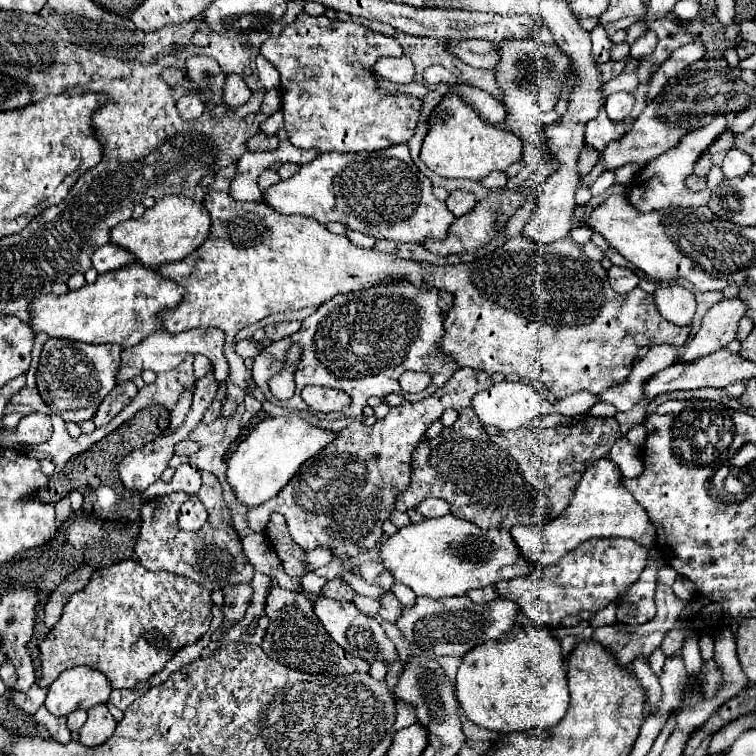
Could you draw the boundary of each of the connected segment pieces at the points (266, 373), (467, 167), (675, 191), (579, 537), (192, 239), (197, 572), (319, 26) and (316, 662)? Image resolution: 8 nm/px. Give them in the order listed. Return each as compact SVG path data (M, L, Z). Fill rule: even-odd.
M407 279L387 281L385 285L375 285L363 291L341 293L323 303L313 315L309 315L301 329L281 341L265 347L251 367L254 381L263 391L267 400L273 399L268 381L283 367L285 351L293 343L303 345L303 355L295 371L297 391L291 399L285 401L285 407L307 409L307 403L301 399L301 389L305 385L321 385L345 391L351 397L351 405L345 411L339 411L339 417L361 415L369 397L385 397L391 393L403 393L399 377L405 371L423 371L431 375L431 383L419 391L409 393L409 401L419 401L455 373L455 363L443 363L441 355L433 349L443 337L443 313L453 305L453 293L441 289L423 289L411 285Z
M457 95L443 97L441 105L429 119L429 133L423 141L421 159L429 169L449 179L475 179L481 181L491 171L505 171L511 163L521 159L521 139L509 131L485 125L477 113L465 105Z
M715 117L713 123L709 123L707 127L701 127L697 131L691 131L689 135L685 135L683 143L679 143L675 149L669 149L661 157L653 159L651 163L647 163L645 169L641 169L641 173L635 175L635 179L631 183L629 201L633 201L633 205L639 211L667 209L671 205L675 205L675 207L699 207L699 205L707 205L711 193L707 193L707 191L705 193L703 191L691 193L689 189L685 189L685 179L693 173L693 165L699 159L699 155L703 155L707 151L707 147L725 131L727 131L725 117Z
M601 459L587 467L573 501L559 517L547 525L511 527L511 535L525 559L537 563L541 569L555 565L565 553L593 537L629 537L641 545L655 545L655 527L645 507L623 487L623 473L611 459Z
M165 195L155 203L155 207L147 209L143 217L115 225L111 229L111 243L125 247L137 255L145 267L155 269L163 263L179 261L185 255L191 255L209 237L209 227L211 215L203 209L201 201L193 201L183 195Z
M203 473L203 485L197 497L209 511L209 519L195 533L183 531L177 523L179 503L189 501L191 495L177 491L163 497L155 497L143 505L141 529L139 529L137 543L133 547L135 555L139 557L139 563L151 571L169 571L181 577L189 577L209 591L223 589L235 583L249 583L253 579L255 569L243 553L241 537L231 523L231 511L223 503L223 489L219 479L211 473Z
M299 13L293 23L283 27L279 37L269 37L261 45L261 55L265 55L281 75L279 91L285 117L285 131L295 147L339 153L377 151L397 143L407 143L409 137L413 137L421 113L421 101L403 93L387 93L377 85L379 75L373 69L373 65L383 55L403 55L395 37L373 33L367 27L361 27L353 21L339 21L327 19L325 15Z
M273 585L267 597L265 613L269 615L271 621L261 641L261 649L275 661L297 671L321 673L321 675L347 675L353 671L369 671L369 661L347 653L327 635L317 615L313 613L313 605L309 603L307 597L285 591L279 585Z

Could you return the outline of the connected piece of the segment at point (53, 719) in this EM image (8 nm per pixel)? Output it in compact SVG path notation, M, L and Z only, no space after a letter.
M41 705L41 707L37 709L37 713L35 713L35 721L41 723L41 725L45 725L55 741L59 741L59 743L67 743L67 741L71 741L71 731L69 731L69 727L67 727L67 719L49 713L45 705Z

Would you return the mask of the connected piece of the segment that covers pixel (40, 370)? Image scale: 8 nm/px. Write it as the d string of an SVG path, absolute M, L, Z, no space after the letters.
M49 339L43 345L37 365L37 389L41 399L63 421L83 423L93 419L105 395L115 387L115 365L119 365L119 345L91 345L67 339Z

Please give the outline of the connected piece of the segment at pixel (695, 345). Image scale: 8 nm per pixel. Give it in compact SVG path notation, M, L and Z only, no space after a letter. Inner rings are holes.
M739 297L723 299L717 305L713 305L707 311L695 339L689 341L687 353L683 355L683 363L713 353L715 349L727 347L735 339L739 321L743 319L745 313L747 313L747 303L741 301Z

